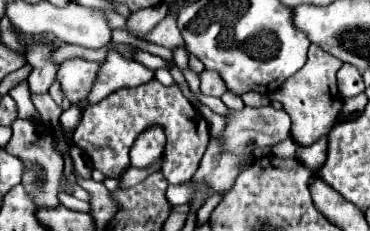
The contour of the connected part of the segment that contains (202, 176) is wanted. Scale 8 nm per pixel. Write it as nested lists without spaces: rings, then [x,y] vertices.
[[[272,105],[268,107],[244,107],[242,111],[228,111],[226,115],[226,127],[220,133],[220,137],[212,137],[208,143],[208,149],[200,161],[198,171],[192,177],[192,187],[194,187],[194,197],[190,199],[190,211],[196,213],[210,195],[214,193],[228,193],[236,177],[242,173],[246,159],[252,159],[252,151],[258,147],[272,147],[284,139],[290,137],[290,117],[284,109],[274,109]]]

